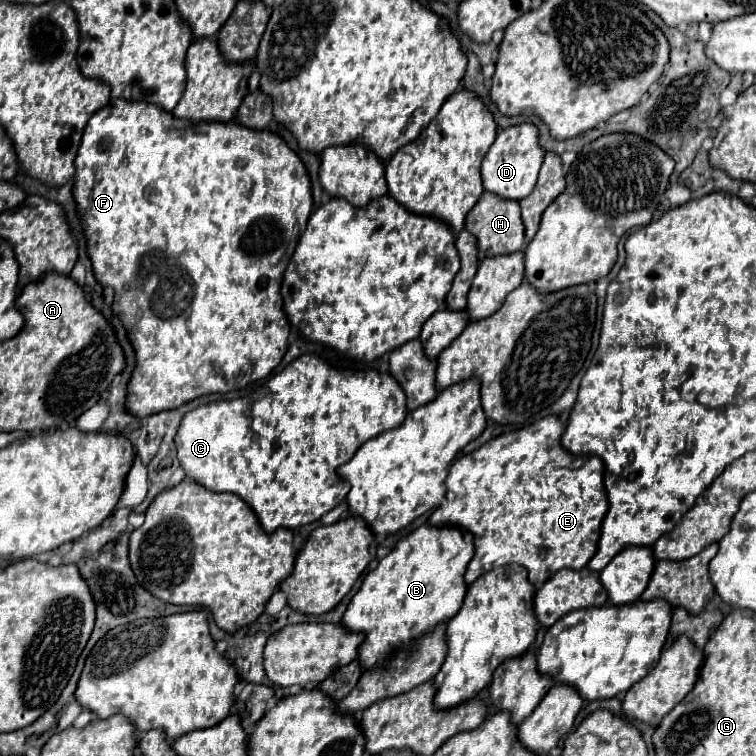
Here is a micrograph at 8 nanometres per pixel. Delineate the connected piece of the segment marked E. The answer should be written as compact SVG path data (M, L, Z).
M557 415L521 427L517 431L499 435L487 441L477 451L457 459L445 481L445 499L433 511L427 525L457 527L473 535L475 555L465 571L465 583L471 585L477 577L501 565L521 565L529 573L531 585L545 583L561 569L583 569L597 551L601 521L607 511L607 497L603 485L603 461L595 455L577 457L561 447L565 425Z

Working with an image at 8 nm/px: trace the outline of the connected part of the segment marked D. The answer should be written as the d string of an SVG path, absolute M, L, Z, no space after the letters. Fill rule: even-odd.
M529 123L507 127L497 135L497 139L489 147L489 151L481 163L483 187L485 187L485 191L489 191L501 199L521 201L535 189L535 181L537 181L541 163L543 163L543 149L537 143L537 127L529 125Z

